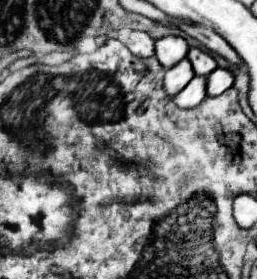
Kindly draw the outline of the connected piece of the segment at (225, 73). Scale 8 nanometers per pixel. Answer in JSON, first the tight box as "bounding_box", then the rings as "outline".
{"bounding_box":[206,69,234,97],"outline":[[[214,69],[208,77],[206,77],[206,91],[210,97],[224,93],[226,89],[230,89],[234,83],[234,77],[228,69]]]}

